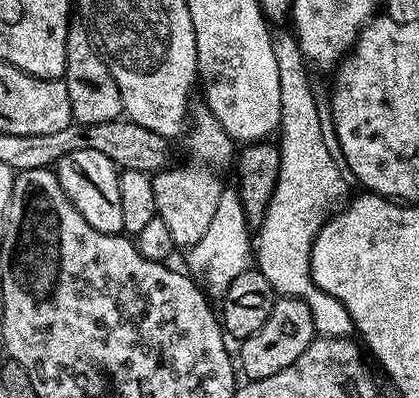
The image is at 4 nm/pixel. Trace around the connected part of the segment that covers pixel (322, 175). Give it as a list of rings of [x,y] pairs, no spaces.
[[[285,52],[281,56],[279,68],[279,86],[281,92],[280,108],[280,127],[279,141],[279,168],[277,186],[274,188],[273,198],[270,205],[263,213],[260,232],[257,232],[255,242],[255,262],[259,272],[264,274],[269,284],[273,286],[276,295],[280,297],[293,296],[304,299],[310,308],[310,313],[314,316],[314,326],[316,333],[325,337],[348,337],[354,333],[354,324],[347,307],[339,299],[333,298],[327,292],[320,290],[315,286],[311,277],[311,252],[312,246],[318,239],[318,234],[325,226],[328,216],[334,215],[337,209],[347,198],[349,194],[348,177],[344,174],[338,159],[327,144],[327,138],[323,130],[325,122],[321,120],[317,102],[311,88],[309,80],[308,65],[303,58],[293,58],[293,54]]]

